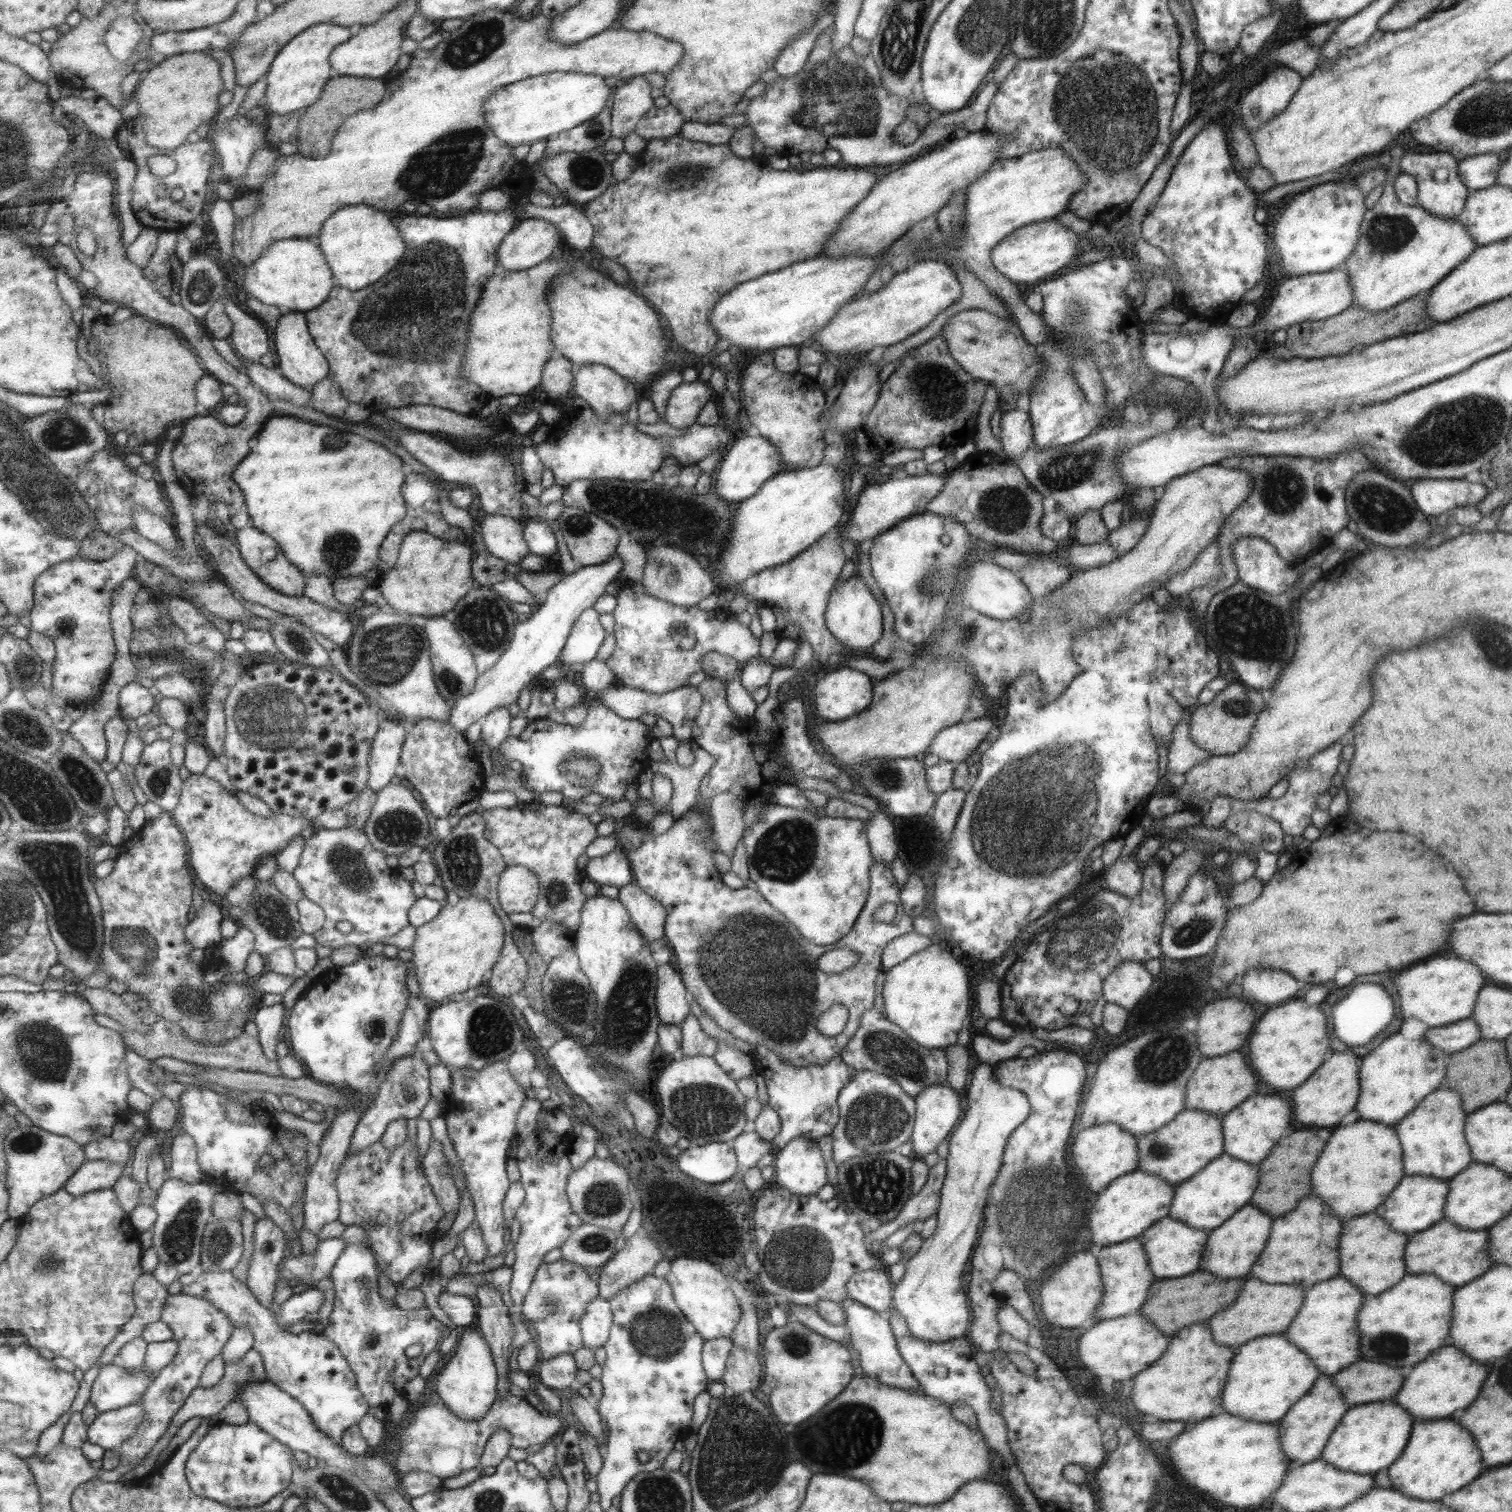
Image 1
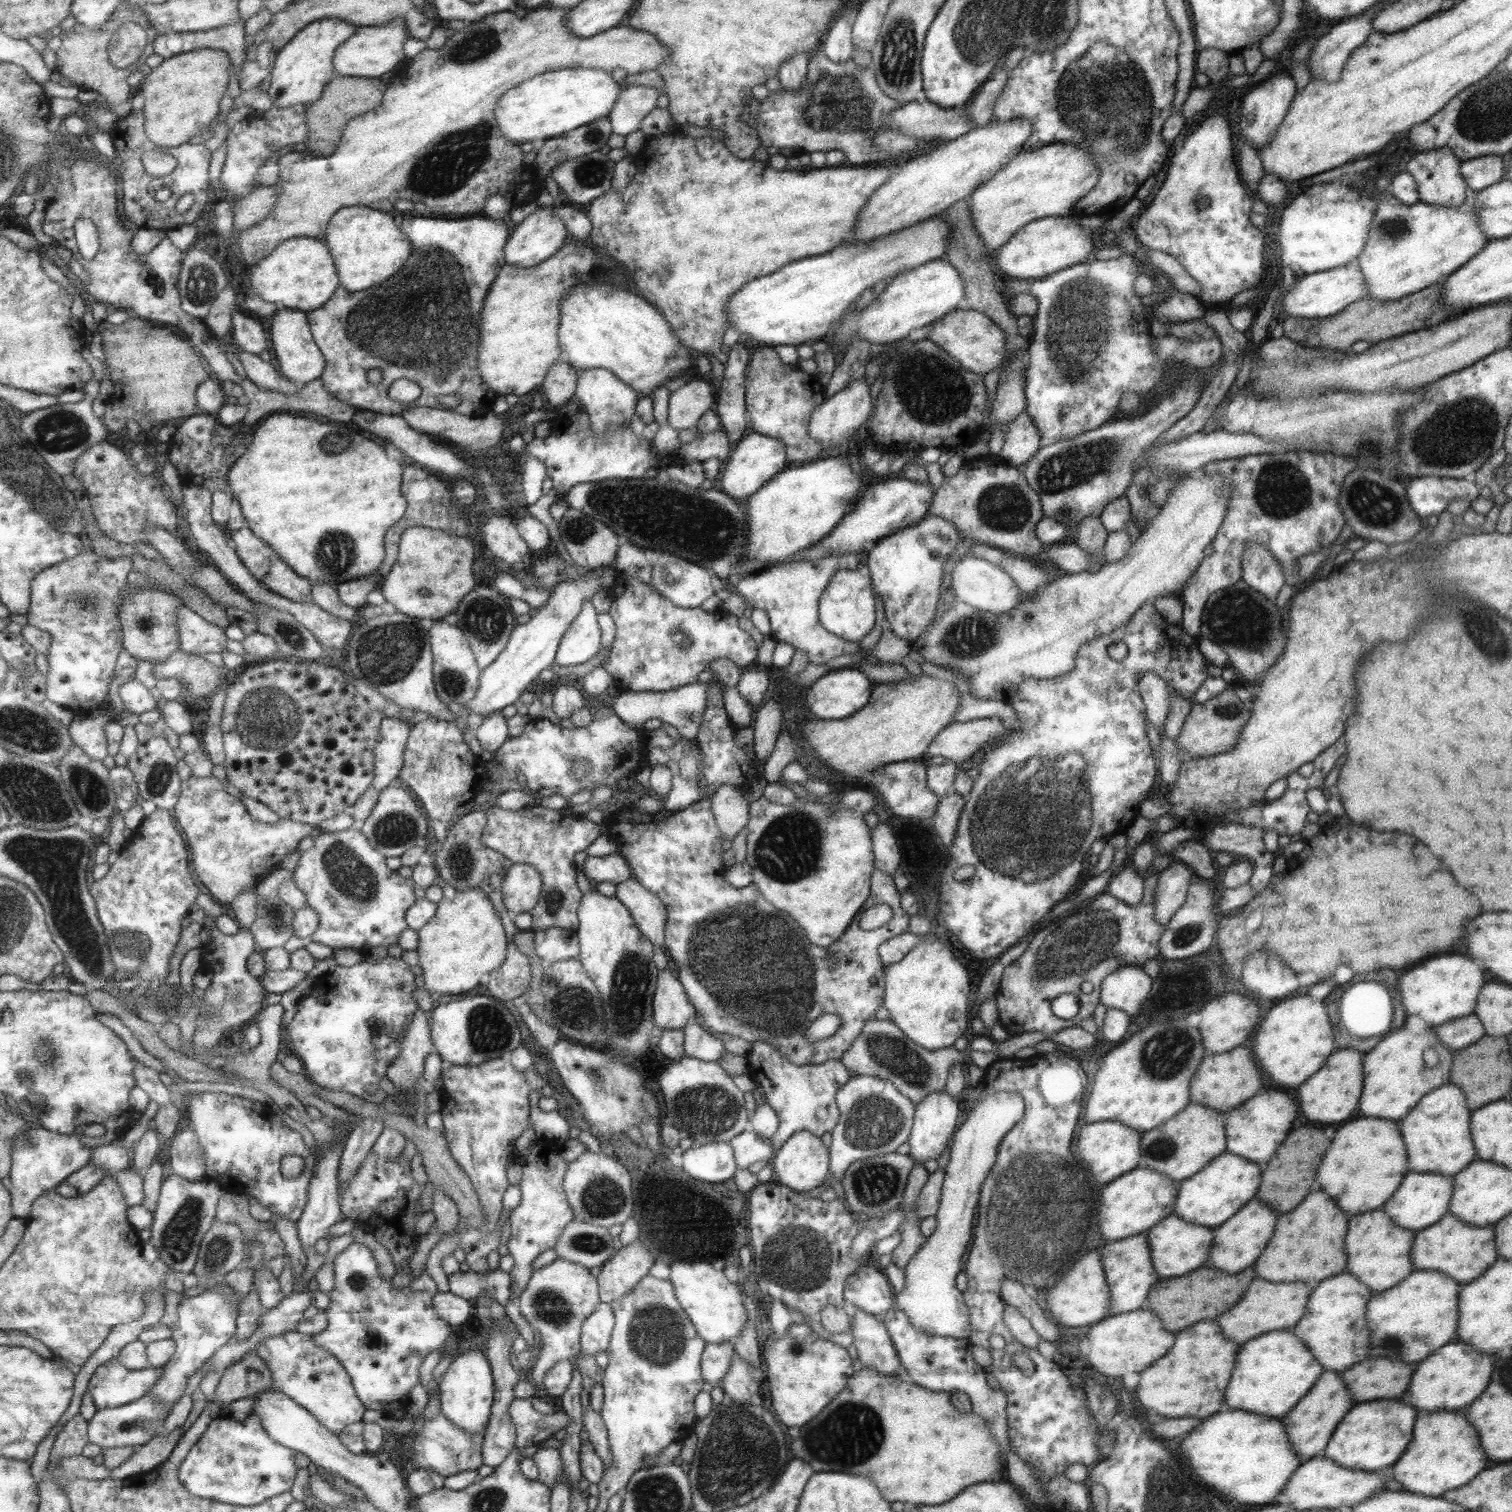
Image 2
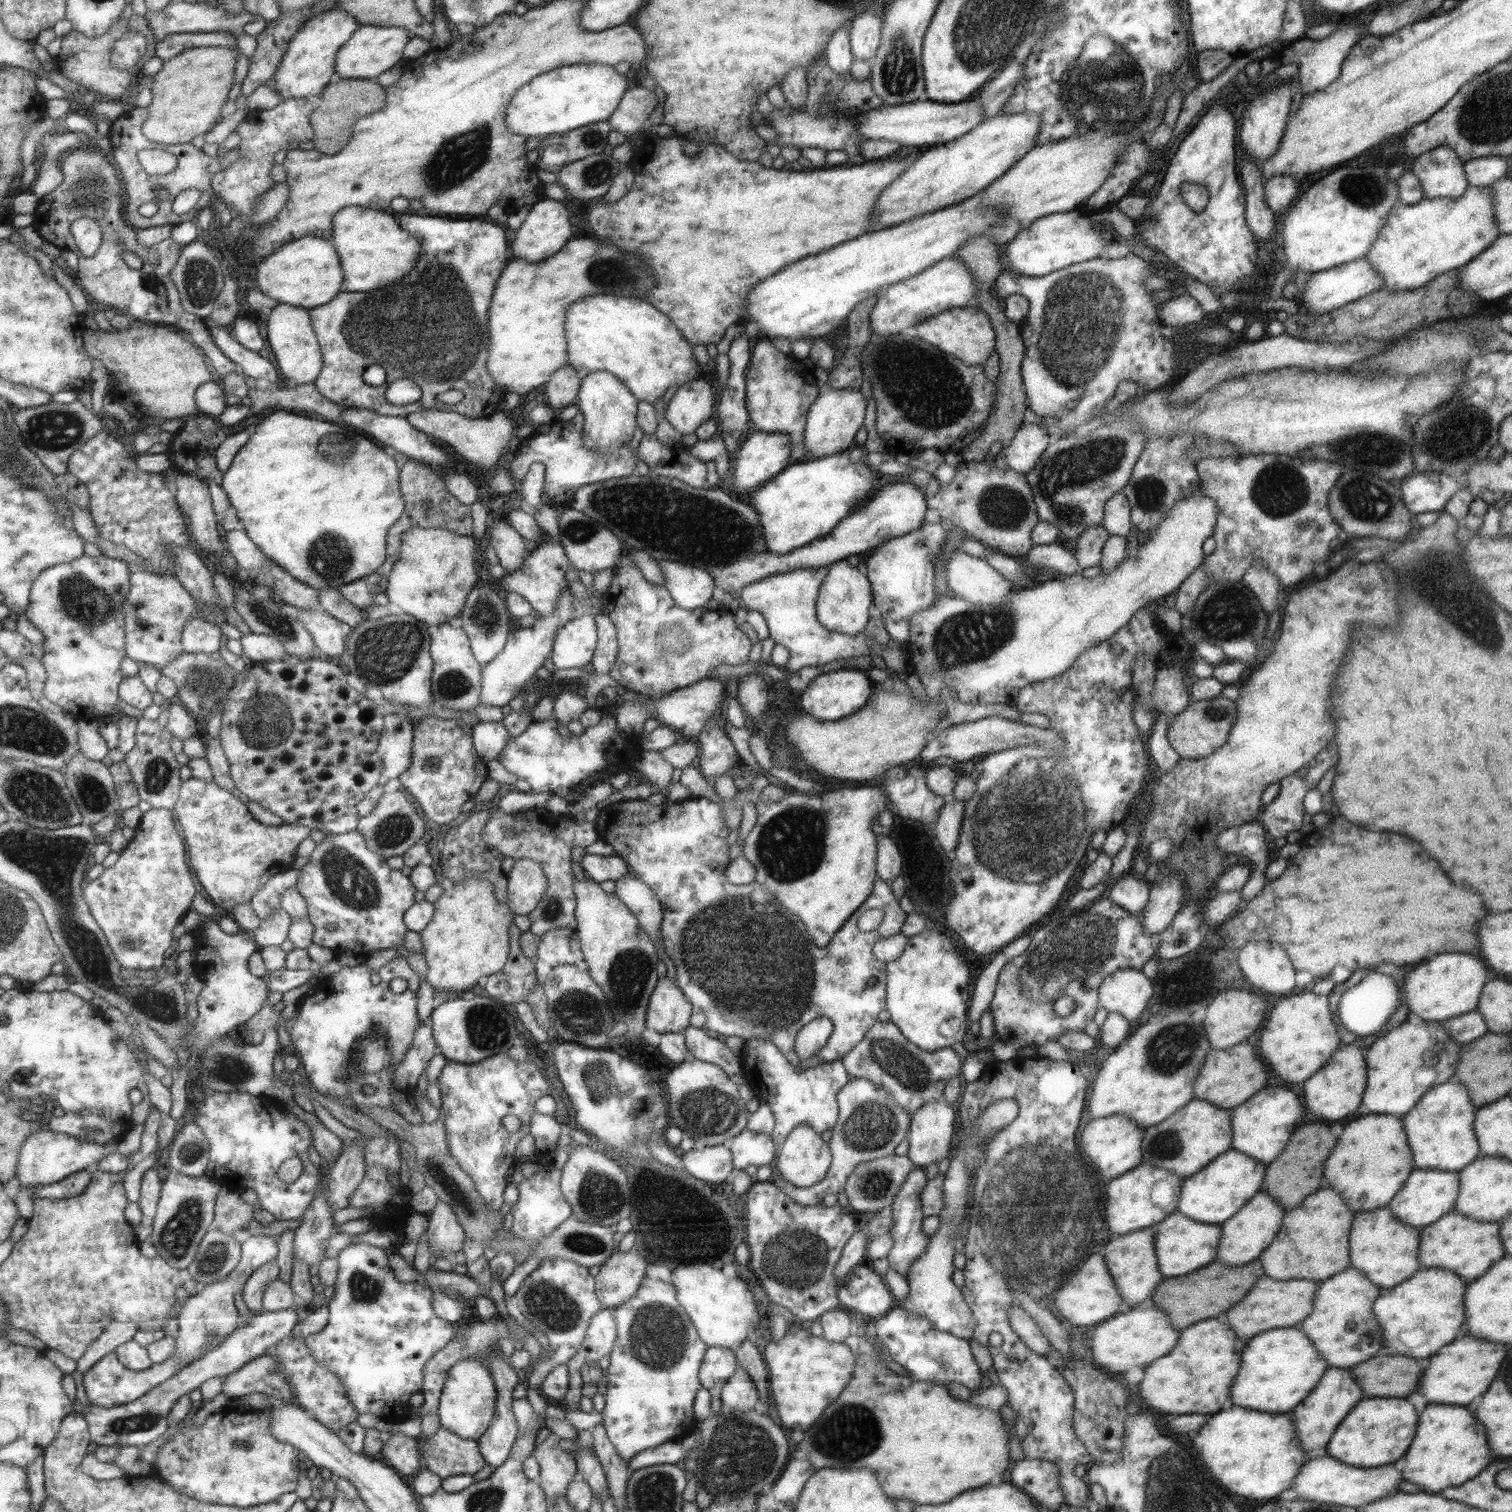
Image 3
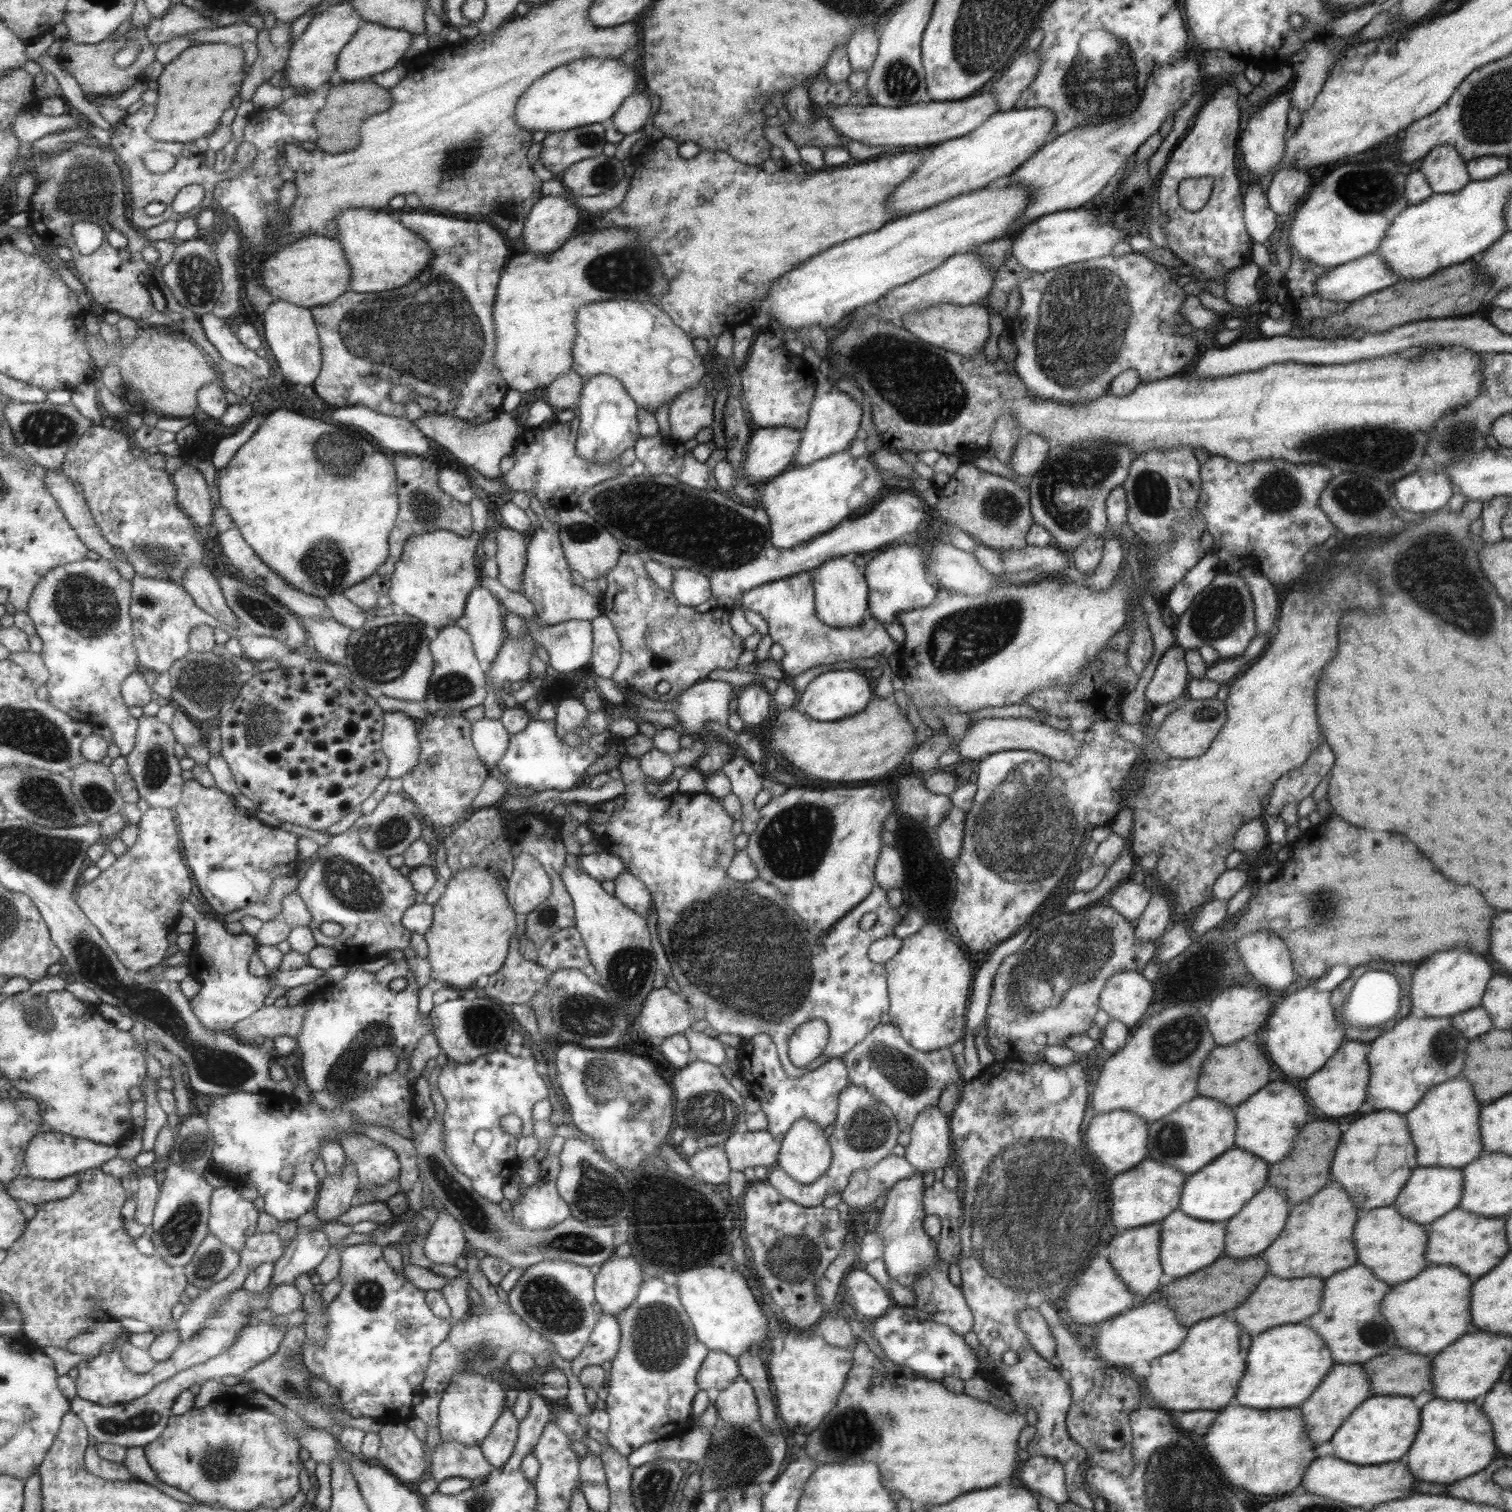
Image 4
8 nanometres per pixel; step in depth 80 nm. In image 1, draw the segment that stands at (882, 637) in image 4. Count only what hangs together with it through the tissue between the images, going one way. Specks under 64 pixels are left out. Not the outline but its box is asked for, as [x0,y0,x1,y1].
[736,532,845,664]

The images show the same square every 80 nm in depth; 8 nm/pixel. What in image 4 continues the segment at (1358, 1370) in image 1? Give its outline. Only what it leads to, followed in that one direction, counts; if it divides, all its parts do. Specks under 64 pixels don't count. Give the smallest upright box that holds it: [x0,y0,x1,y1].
[1364,1348,1431,1396]

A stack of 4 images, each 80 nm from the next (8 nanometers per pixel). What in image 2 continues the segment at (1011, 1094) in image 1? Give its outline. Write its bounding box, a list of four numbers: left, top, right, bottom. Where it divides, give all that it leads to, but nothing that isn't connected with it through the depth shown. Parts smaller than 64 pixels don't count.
[893,1093,1023,1338]

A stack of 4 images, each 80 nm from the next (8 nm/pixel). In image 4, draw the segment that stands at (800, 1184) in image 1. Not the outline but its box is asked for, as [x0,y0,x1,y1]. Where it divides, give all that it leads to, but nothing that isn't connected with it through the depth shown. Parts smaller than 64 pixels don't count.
[775,1118,832,1184]

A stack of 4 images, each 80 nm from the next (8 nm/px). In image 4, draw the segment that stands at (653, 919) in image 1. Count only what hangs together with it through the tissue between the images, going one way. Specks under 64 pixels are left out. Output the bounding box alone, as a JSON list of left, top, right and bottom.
[613,870,652,920]

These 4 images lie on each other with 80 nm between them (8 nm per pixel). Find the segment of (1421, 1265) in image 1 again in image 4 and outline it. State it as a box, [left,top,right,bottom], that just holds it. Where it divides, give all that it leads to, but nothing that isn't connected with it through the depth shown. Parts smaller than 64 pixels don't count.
[1425,1206,1509,1278]

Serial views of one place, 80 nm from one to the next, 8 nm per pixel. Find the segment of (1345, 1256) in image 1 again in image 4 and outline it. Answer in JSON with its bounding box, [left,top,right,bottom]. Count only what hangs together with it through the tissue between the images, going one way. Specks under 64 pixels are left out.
[1353,1206,1429,1284]

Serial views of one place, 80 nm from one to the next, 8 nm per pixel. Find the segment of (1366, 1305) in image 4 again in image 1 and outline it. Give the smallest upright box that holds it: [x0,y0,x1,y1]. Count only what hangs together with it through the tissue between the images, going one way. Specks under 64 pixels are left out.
[1285,1276,1363,1374]

